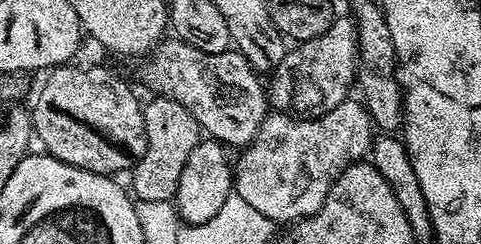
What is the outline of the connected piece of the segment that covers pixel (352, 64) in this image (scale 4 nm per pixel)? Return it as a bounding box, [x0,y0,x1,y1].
[268,18,358,111]

